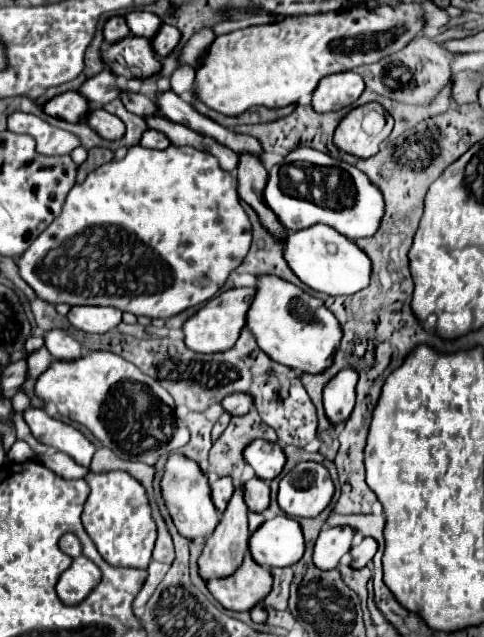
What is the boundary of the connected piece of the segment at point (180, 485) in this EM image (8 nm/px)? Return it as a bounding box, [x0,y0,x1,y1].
[161,453,219,539]

